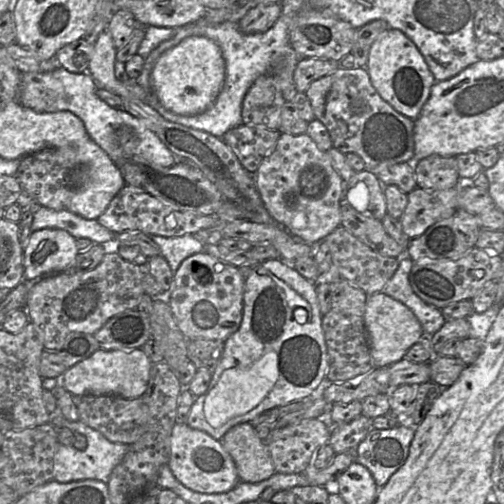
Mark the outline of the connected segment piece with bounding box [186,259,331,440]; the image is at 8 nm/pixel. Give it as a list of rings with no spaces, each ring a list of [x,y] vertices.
[[[282,259],[260,262],[245,279],[241,325],[224,341],[224,352],[208,389],[195,397],[186,424],[221,440],[237,424],[251,422],[265,411],[309,397],[328,382],[326,372],[330,364],[314,283]]]

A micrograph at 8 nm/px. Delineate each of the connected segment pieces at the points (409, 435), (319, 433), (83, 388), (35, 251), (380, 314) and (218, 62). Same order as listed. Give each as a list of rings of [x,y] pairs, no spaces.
[[[404,425],[390,429],[371,427],[365,439],[353,452],[355,462],[365,466],[377,486],[383,487],[405,463],[414,434],[414,429]]]
[[[311,418],[271,429],[264,443],[276,473],[304,473],[316,450],[329,443],[331,427],[325,418]]]
[[[141,348],[133,350],[98,349],[88,358],[67,368],[62,375],[63,387],[74,397],[83,395],[118,395],[127,399],[141,397],[148,386],[153,363]]]
[[[44,228],[32,232],[23,250],[24,280],[37,281],[65,271],[79,254],[76,240],[62,229]]]
[[[382,291],[368,296],[363,319],[375,368],[388,367],[405,359],[407,351],[424,336],[422,326],[412,311]]]
[[[189,36],[165,51],[152,73],[152,93],[167,110],[179,115],[196,115],[216,100],[225,81],[225,60],[219,45],[203,36]]]

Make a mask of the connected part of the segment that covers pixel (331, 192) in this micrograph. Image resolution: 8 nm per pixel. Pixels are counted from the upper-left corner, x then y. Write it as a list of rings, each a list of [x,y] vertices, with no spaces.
[[[281,133],[273,152],[262,160],[253,174],[266,209],[277,224],[294,237],[315,245],[341,224],[340,200],[343,180],[333,168],[326,151],[319,149],[307,133],[298,135]]]

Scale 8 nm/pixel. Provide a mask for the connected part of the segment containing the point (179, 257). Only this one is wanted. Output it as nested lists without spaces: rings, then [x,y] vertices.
[[[185,234],[178,237],[148,236],[150,236],[160,248],[161,255],[167,260],[173,275],[183,260],[193,254],[202,252],[205,247],[205,243],[198,240],[192,234]]]

